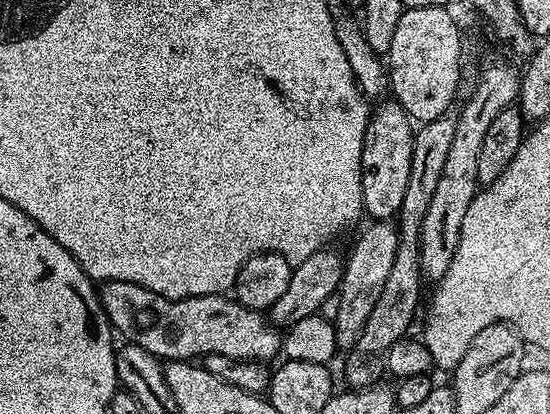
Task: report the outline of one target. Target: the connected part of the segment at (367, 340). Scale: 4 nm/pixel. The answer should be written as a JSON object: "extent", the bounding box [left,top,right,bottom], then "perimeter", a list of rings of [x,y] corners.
{"extent":[342,114,455,386],"perimeter":[[[447,114],[432,122],[421,125],[414,133],[412,142],[412,170],[408,174],[408,186],[404,190],[404,202],[396,217],[398,245],[396,258],[392,261],[392,270],[388,270],[388,278],[384,282],[384,290],[372,309],[368,322],[364,322],[364,330],[358,341],[345,353],[346,365],[342,372],[346,375],[347,385],[374,386],[384,376],[386,355],[392,342],[403,339],[410,328],[410,319],[418,312],[418,291],[424,285],[422,267],[418,257],[418,243],[422,233],[424,214],[428,210],[428,202],[432,202],[432,193],[436,190],[436,181],[440,179],[440,170],[444,170],[444,158],[448,158],[448,149],[452,146],[452,130],[455,117]]]}

